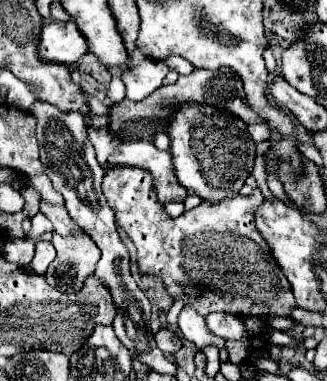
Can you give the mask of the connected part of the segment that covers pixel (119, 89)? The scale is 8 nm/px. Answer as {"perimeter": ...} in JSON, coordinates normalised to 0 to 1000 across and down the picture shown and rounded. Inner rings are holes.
{"perimeter":[[[346,202],[339,213],[339,228],[333,228],[333,265],[339,270],[358,270],[370,260],[382,260],[382,218],[370,213],[370,202]]]}

